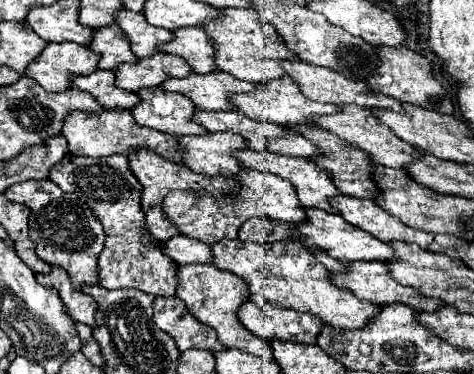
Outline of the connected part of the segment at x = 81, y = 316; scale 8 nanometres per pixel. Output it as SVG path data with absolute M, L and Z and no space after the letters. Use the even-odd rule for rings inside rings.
M52 266L50 274L36 274L36 280L44 286L54 286L60 294L60 300L64 302L64 312L76 320L76 322L84 322L88 326L94 328L94 312L96 312L96 302L94 298L90 298L88 294L76 290L70 282L70 278L66 276L66 270Z

